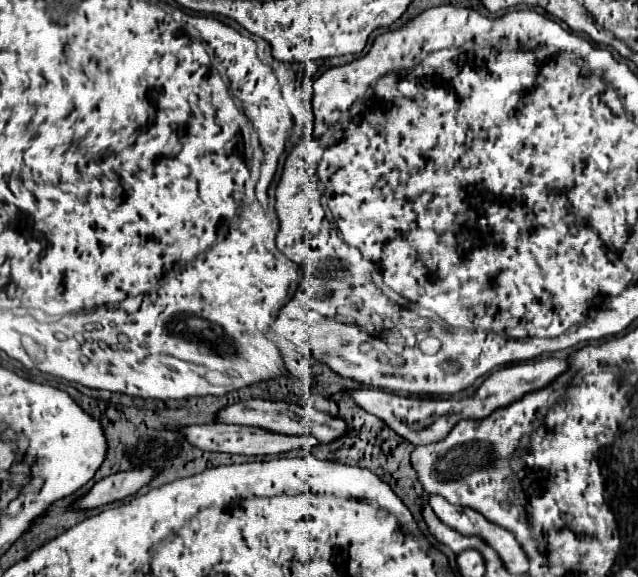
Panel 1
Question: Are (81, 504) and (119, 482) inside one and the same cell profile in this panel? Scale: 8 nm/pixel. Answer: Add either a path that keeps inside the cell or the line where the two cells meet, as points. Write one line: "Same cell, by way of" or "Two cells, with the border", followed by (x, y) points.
Same cell, by way of (114, 492)

